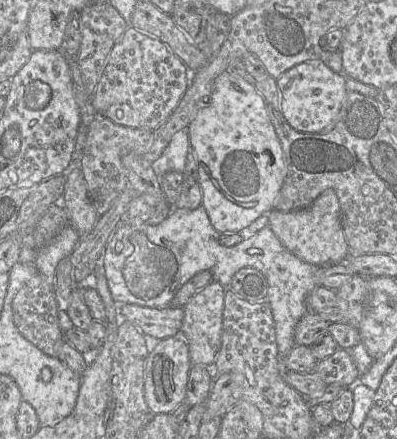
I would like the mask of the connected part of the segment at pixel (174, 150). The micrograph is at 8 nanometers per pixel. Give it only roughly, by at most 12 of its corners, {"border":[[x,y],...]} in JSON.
{"border":[[188,130],[172,136],[151,164],[156,175],[182,173],[190,150]]}

